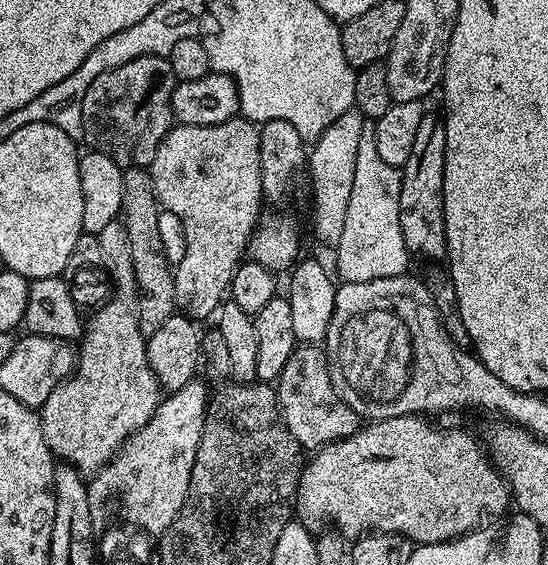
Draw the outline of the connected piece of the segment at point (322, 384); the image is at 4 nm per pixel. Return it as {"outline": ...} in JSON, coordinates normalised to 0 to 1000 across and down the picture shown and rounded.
{"outline":[[[555,609],[538,614],[533,634],[518,641],[518,655],[507,664],[507,724],[515,727],[515,745],[526,754],[533,775],[540,775],[553,795],[578,796],[653,763],[657,738],[646,731],[642,719],[624,710],[606,683],[593,621],[586,614],[571,616],[566,609]]]}

